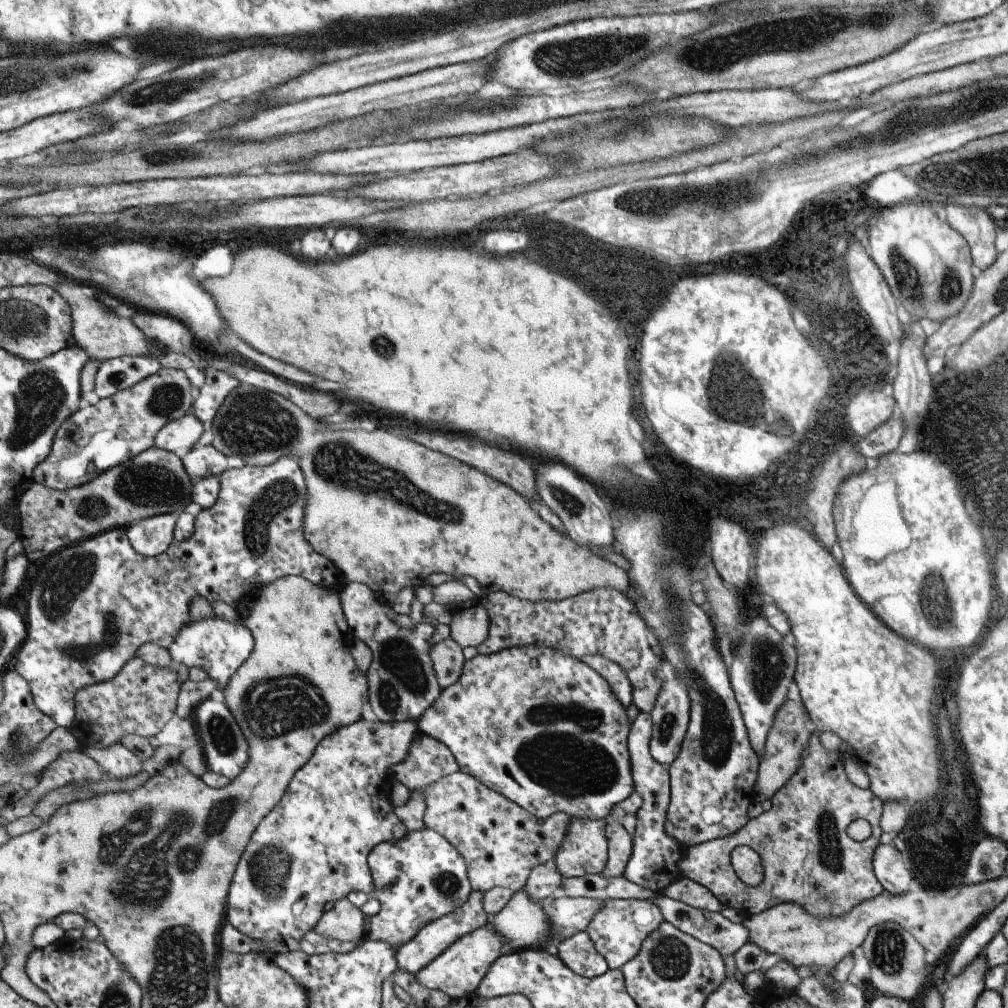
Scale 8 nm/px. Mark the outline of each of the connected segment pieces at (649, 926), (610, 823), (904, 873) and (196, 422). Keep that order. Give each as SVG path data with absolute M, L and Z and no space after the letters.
M643 899L605 900L604 908L589 922L586 933L598 953L606 960L609 969L620 969L637 954L641 942L665 920L655 903Z
M606 818L605 822L607 856L601 875L605 878L615 878L623 874L628 858L631 856L632 838L615 819Z
M878 843L871 856L871 868L879 885L889 894L908 892L912 876L899 850L891 844Z
M193 412L183 418L168 422L156 436L156 446L169 452L177 452L183 448L191 451L197 447L201 434L205 432L203 421Z

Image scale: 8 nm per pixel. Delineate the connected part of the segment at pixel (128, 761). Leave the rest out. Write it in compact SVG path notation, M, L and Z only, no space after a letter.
M122 742L107 748L101 745L87 745L83 750L102 766L109 779L124 779L143 770L142 758Z

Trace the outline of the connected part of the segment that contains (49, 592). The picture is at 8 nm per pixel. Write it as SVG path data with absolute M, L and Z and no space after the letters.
M278 458L275 462L265 466L253 466L245 464L241 468L232 468L225 471L220 478L221 490L218 496L218 501L213 508L202 509L196 515L196 531L191 538L184 541L174 541L171 543L170 550L163 554L146 557L139 554L139 551L131 544L128 537L127 529L111 529L105 533L98 534L97 537L88 538L85 541L75 543L65 549L61 549L59 554L51 556L43 568L39 570L37 582L31 591L29 597L29 612L28 612L28 635L26 636L25 644L17 654L15 669L19 671L29 682L32 693L34 694L35 704L47 716L55 719L58 726L69 727L72 720L77 716L76 698L78 690L85 689L87 685L94 685L103 681L110 681L118 676L121 670L129 664L131 658L135 657L138 650L150 642L158 642L165 648L170 648L174 644L175 639L179 636L180 630L183 630L187 625L190 625L191 616L191 602L195 596L202 596L209 602L217 602L222 600L227 604L236 606L241 598L245 596L252 597L255 588L261 590L271 582L287 575L297 575L301 578L307 579L315 586L321 587L326 591L331 591L335 594L343 589L346 584L345 578L339 570L336 569L334 563L330 559L325 558L314 547L307 542L305 535L302 533L302 528L305 522L305 508L306 508L306 481L305 475L299 466L289 460L289 458Z

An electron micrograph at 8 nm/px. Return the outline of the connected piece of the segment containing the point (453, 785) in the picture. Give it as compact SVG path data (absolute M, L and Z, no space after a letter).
M462 771L442 776L439 780L423 788L426 809L422 818L424 826L441 834L457 850L466 864L466 875L473 891L484 893L493 887L505 887L516 891L523 888L531 869L553 859L567 832L570 817L565 813L553 813L547 818L538 819L523 810L507 797L488 789L477 778Z

